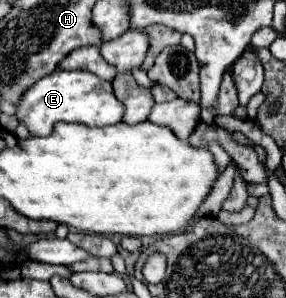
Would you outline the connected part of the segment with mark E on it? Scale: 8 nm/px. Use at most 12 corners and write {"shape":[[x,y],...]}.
{"shape":[[55,70],[17,106],[33,136],[57,122],[119,124],[107,80]]}

